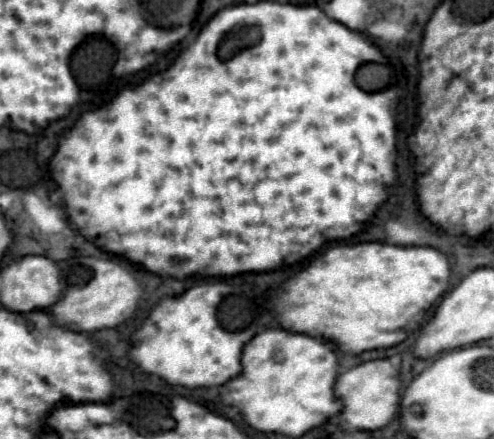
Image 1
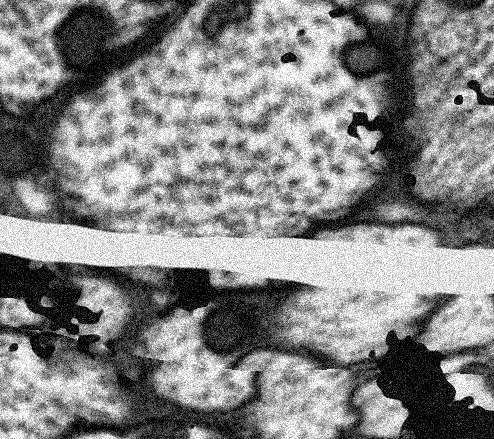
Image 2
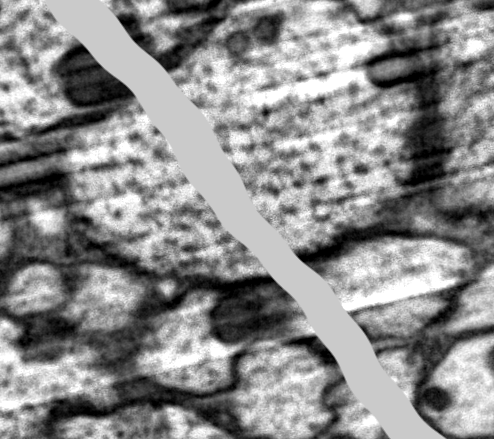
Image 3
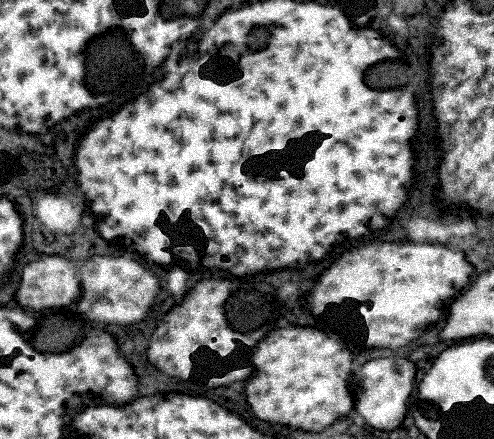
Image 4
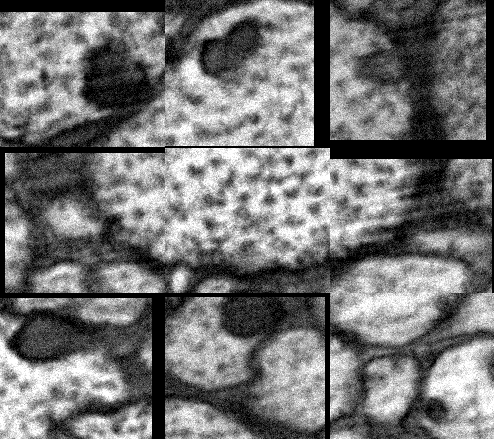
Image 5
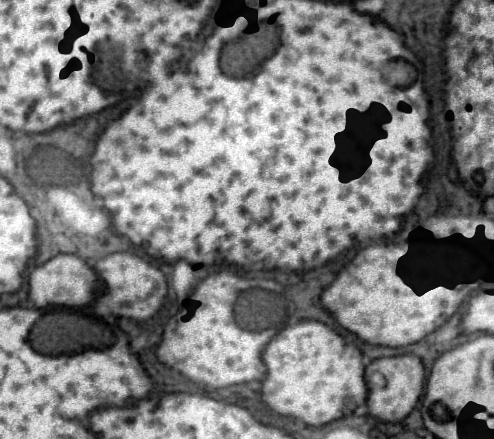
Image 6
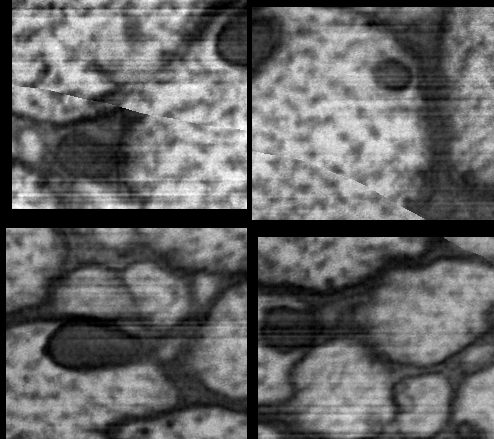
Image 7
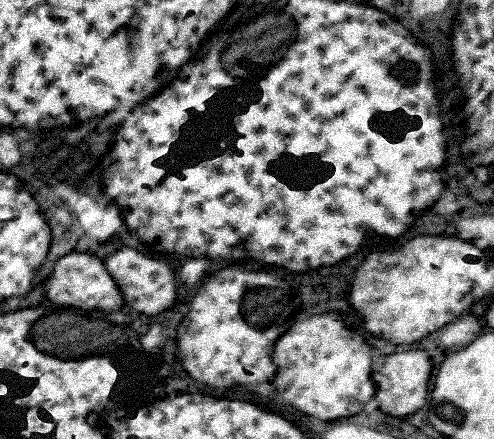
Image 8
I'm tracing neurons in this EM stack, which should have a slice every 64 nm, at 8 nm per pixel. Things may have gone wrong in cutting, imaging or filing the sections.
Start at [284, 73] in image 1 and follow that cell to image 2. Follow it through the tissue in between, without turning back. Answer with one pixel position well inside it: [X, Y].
[218, 151]

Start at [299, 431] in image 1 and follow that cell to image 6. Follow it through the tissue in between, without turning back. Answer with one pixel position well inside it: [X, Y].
[313, 375]

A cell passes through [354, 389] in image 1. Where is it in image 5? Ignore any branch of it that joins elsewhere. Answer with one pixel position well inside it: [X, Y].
[389, 384]

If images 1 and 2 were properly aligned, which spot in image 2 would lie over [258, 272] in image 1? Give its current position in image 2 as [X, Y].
[244, 290]

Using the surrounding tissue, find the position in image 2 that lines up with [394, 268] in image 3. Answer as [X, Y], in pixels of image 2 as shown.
[369, 298]

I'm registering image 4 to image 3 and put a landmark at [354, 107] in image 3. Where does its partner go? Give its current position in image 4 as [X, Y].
[345, 114]

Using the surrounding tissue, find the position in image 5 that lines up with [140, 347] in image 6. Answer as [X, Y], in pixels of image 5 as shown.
[127, 352]

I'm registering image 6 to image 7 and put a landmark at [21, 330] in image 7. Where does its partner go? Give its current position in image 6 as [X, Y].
[2, 318]

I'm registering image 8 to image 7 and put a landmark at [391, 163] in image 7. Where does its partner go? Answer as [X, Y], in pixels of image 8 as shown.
[400, 160]

